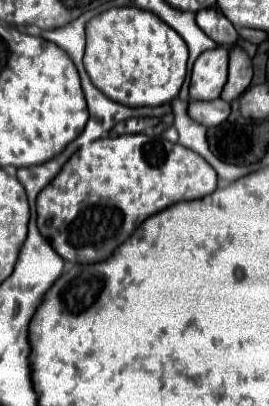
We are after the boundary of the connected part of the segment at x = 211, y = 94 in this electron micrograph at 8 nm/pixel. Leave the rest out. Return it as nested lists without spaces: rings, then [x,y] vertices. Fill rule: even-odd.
[[[223,46],[203,52],[191,70],[189,94],[193,100],[215,100],[219,98],[227,82],[229,52]]]

